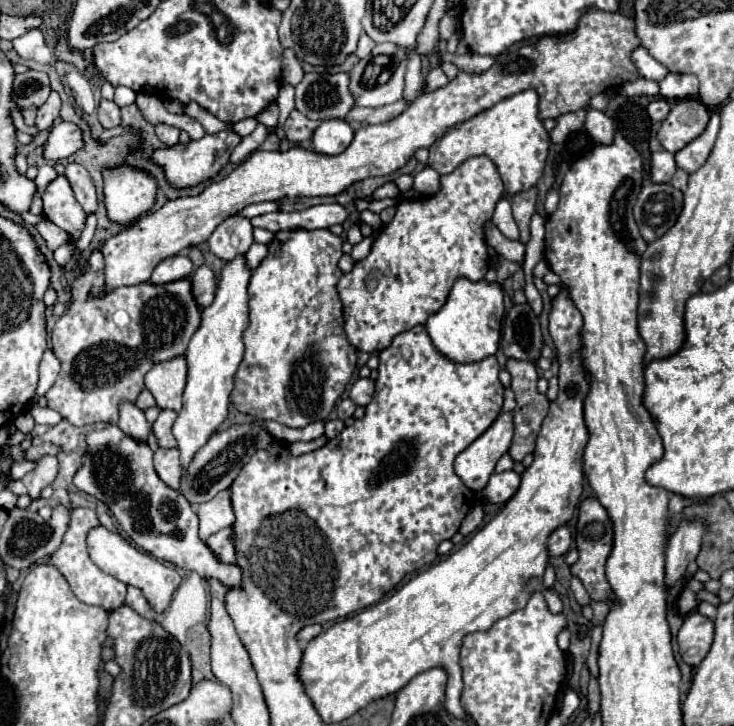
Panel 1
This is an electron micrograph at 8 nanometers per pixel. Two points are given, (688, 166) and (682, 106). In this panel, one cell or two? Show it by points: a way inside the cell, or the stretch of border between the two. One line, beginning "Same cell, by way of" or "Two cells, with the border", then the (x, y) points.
Two cells, with the border (674, 155), (705, 131), (712, 111)

